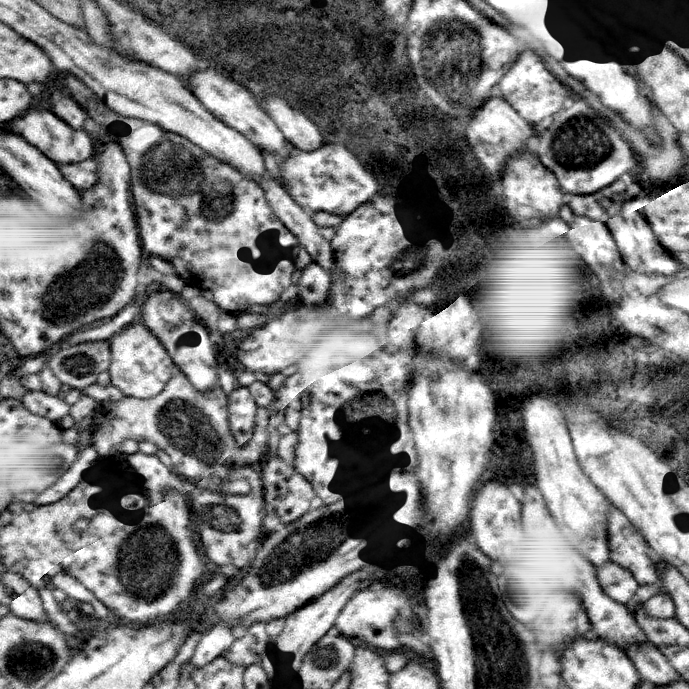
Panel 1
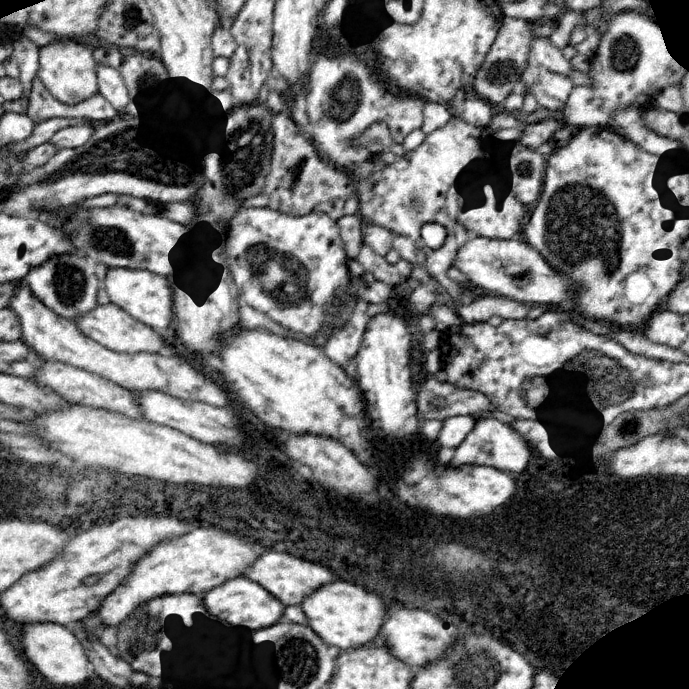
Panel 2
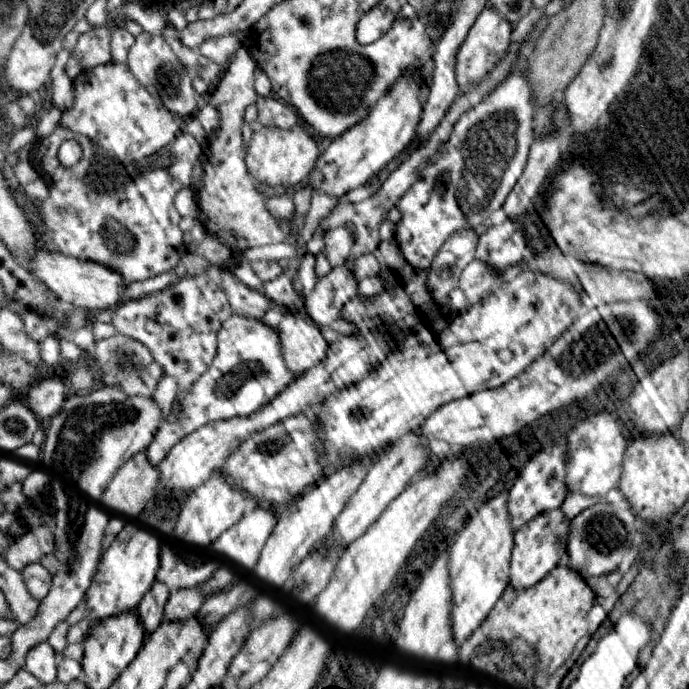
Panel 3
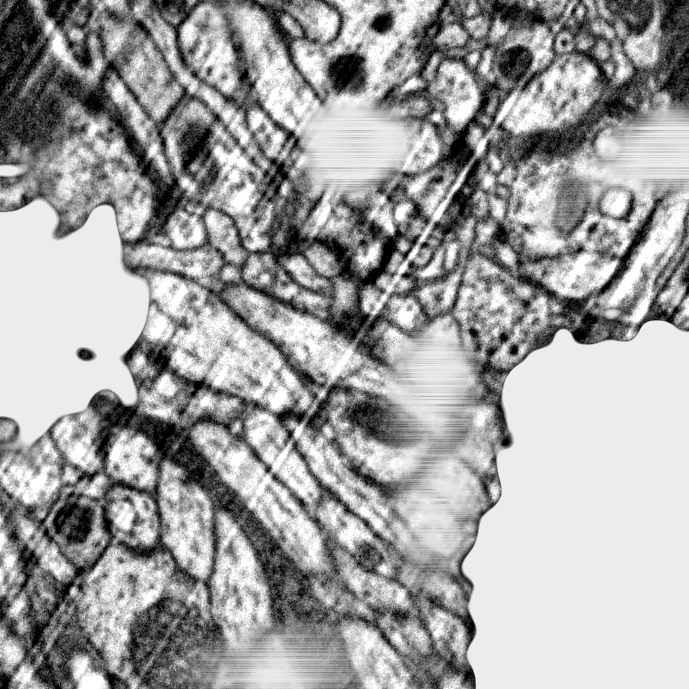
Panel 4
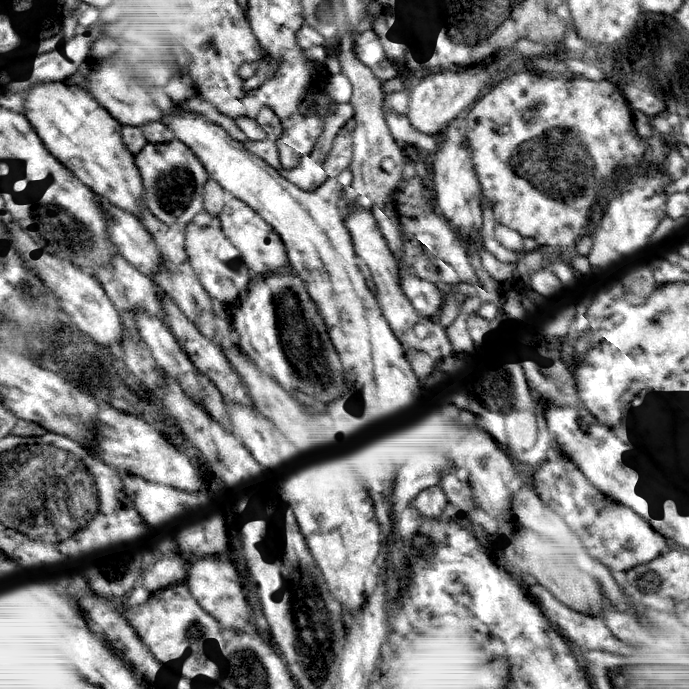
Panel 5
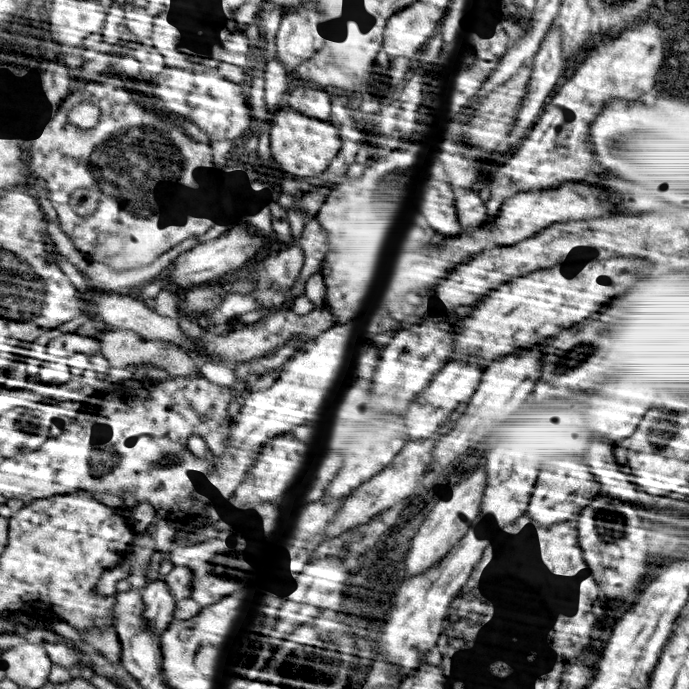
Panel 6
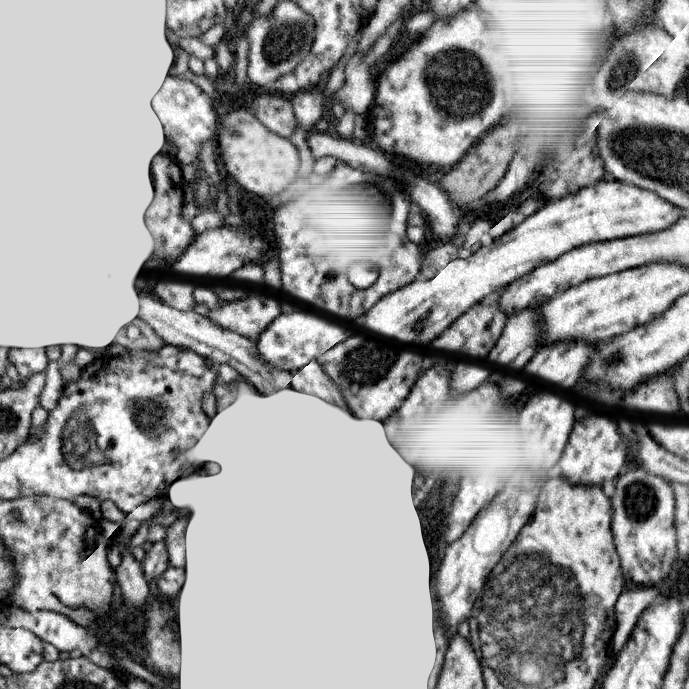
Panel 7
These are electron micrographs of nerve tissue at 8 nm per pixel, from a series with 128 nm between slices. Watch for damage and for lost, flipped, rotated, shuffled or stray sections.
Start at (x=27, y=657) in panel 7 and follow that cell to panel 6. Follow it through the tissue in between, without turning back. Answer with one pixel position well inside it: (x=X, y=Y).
(x=29, y=665)

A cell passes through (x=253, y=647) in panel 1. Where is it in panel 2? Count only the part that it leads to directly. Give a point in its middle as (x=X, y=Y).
(x=251, y=35)

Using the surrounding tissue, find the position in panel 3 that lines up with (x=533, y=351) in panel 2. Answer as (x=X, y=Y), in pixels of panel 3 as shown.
(x=431, y=186)

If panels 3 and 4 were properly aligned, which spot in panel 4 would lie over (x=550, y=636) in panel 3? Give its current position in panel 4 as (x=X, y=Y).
(x=129, y=621)

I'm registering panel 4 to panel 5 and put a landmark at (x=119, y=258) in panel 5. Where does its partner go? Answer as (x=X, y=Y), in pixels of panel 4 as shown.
(x=407, y=606)

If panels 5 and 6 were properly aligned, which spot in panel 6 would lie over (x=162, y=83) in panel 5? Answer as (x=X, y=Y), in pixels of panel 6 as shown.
(x=121, y=595)

